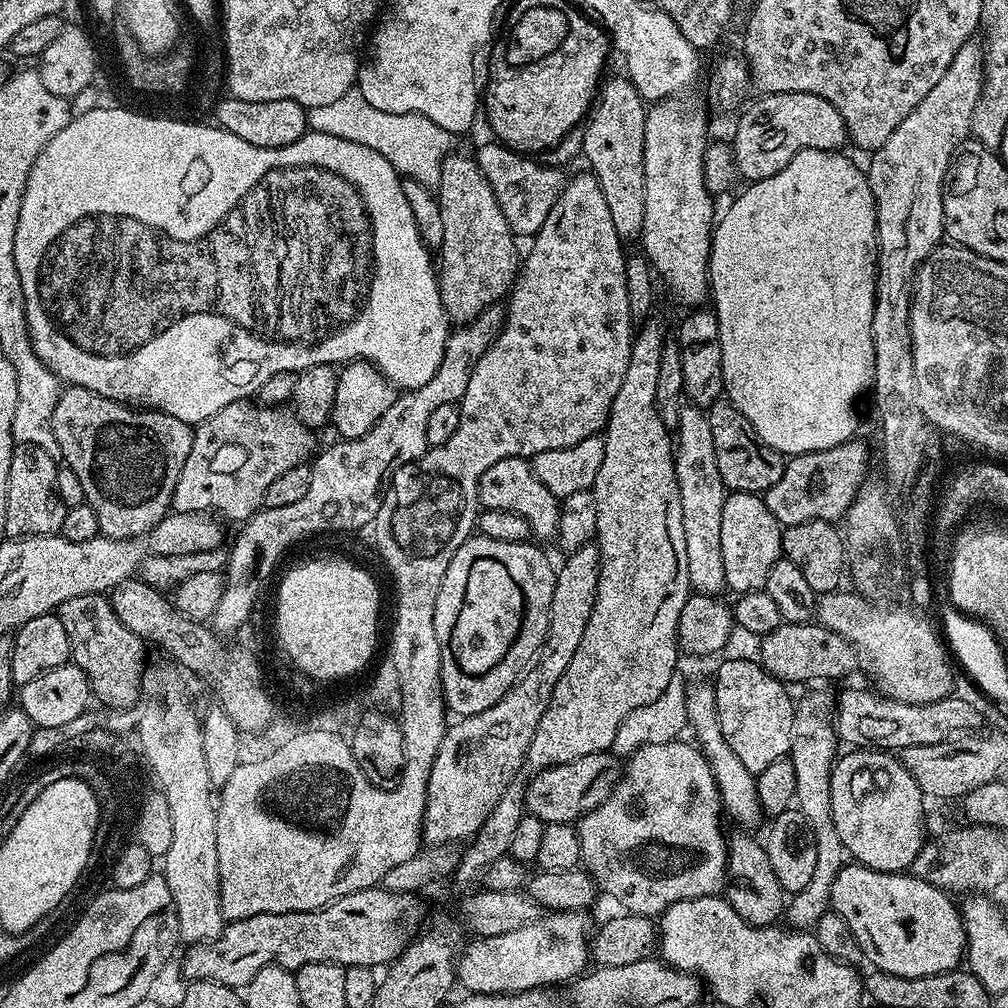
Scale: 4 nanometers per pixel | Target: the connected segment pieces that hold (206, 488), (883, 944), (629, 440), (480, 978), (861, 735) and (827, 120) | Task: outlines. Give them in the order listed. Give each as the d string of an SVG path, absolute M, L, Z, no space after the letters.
M248 400L234 402L195 429L186 466L178 474L172 495L175 511L212 513L225 521L246 521L260 511L266 489L274 479L313 455L312 447L316 444L313 429L307 428L295 411L284 406L251 408L250 405Z
M848 862L834 878L830 908L858 938L864 960L872 963L873 969L918 978L959 969L965 959L963 918L957 901L952 900L949 893L917 876L875 872Z
M648 318L639 325L638 331L633 335L632 338L632 349L630 350L630 366L626 366L626 375L622 378L622 387L618 389L617 396L614 397L612 403L612 409L608 415L608 423L602 433L604 438L604 457L602 458L602 467L598 470L598 478L592 484L590 491L594 493L594 502L598 502L598 526L596 527L595 539L598 541L598 547L600 550L600 569L598 570L598 594L594 598L594 610L590 610L590 622L586 622L586 631L582 634L582 642L578 642L578 651L574 653L574 658L570 658L570 666L566 666L566 674L562 674L562 678L558 678L558 686L554 686L554 694L550 694L550 706L546 706L546 714L542 714L542 722L538 722L538 730L534 730L534 738L530 738L530 750L526 754L524 759L524 768L529 773L535 774L543 771L546 768L556 767L559 764L567 764L571 760L579 758L588 754L598 754L599 752L607 752L612 748L611 744L617 743L620 728L622 732L622 725L627 721L628 715L631 711L636 710L639 707L646 706L650 702L654 702L658 699L659 695L666 690L666 686L669 685L671 676L676 674L677 661L678 661L678 641L676 639L676 631L678 630L678 618L682 618L682 606L686 606L688 597L693 591L692 583L690 582L690 569L686 567L686 530L682 530L682 498L680 497L680 487L678 486L678 478L676 477L676 461L674 459L674 440L670 435L670 430L665 427L662 422L662 418L658 414L656 409L656 395L658 394L658 370L662 363L662 346L666 339L666 333L664 328L659 324L658 321Z
M587 911L548 912L534 923L510 930L508 934L473 939L468 953L458 960L459 983L465 984L469 993L493 996L499 992L544 988L563 980L575 981L590 964L588 915Z
M848 688L834 700L836 735L856 750L871 746L876 750L899 750L910 746L930 746L957 734L968 734L978 721L977 712L969 703L954 694L929 704L907 704L901 700L867 692L864 688Z
M769 92L756 99L760 100L754 101L752 105L749 103L739 113L741 116L736 124L736 133L730 139L736 171L743 179L745 176L745 181L761 180L770 178L770 174L778 174L778 170L782 170L782 166L786 166L786 162L790 162L790 158L802 150L834 152L849 143L842 114L838 114L838 110L834 110L826 98L818 98L818 94Z

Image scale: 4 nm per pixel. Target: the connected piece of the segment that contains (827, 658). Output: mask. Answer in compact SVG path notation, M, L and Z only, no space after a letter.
M782 622L778 629L761 639L759 661L767 672L786 684L808 680L834 680L848 675L858 664L858 654L848 640L818 622L790 624Z

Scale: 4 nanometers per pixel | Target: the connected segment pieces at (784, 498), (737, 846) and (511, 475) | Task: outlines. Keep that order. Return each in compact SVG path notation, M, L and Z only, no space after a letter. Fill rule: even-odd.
M853 438L830 450L791 457L782 470L782 478L763 493L770 514L774 514L782 526L811 520L839 521L848 513L848 507L866 483L870 471L864 456L869 451L868 444Z
M752 834L727 837L728 871L726 873L726 899L728 904L748 924L756 928L767 928L775 925L776 920L785 915L786 893L774 874L774 866L770 866L767 847L760 844ZM785 899L785 900L784 900Z
M507 456L502 462L494 462L480 479L480 504L484 508L506 510L518 514L528 523L531 535L537 541L548 540L557 535L560 518L560 500L534 474L531 463L522 456Z

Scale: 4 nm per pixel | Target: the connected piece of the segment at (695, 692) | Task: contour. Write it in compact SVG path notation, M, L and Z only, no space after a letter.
M696 682L687 689L686 714L688 715L687 727L696 735L695 743L700 753L706 758L716 779L723 811L727 817L729 814L736 823L744 827L741 829L752 830L752 827L762 820L756 777L753 772L746 770L746 766L738 759L738 754L730 750L730 742L726 742L722 734L722 722L718 722L718 710L716 709L716 690L711 683Z

